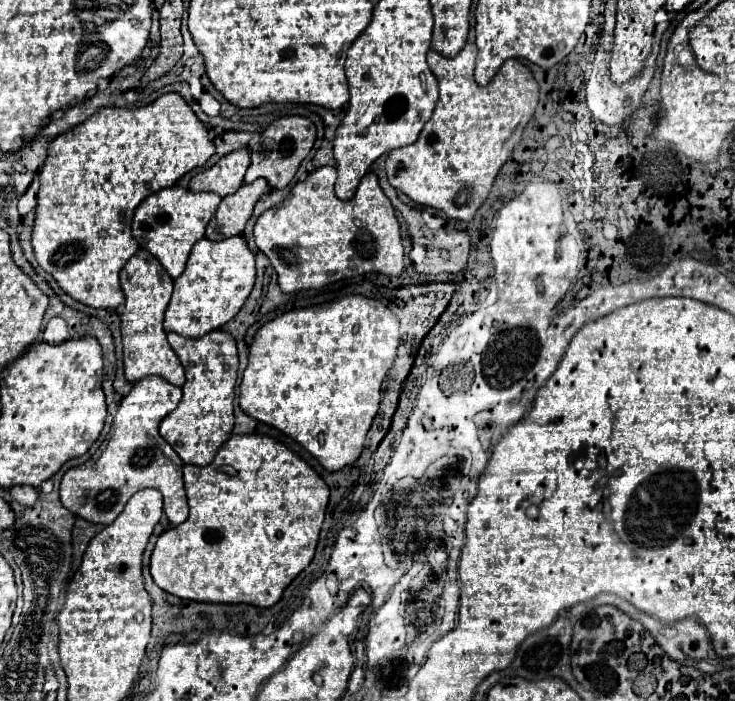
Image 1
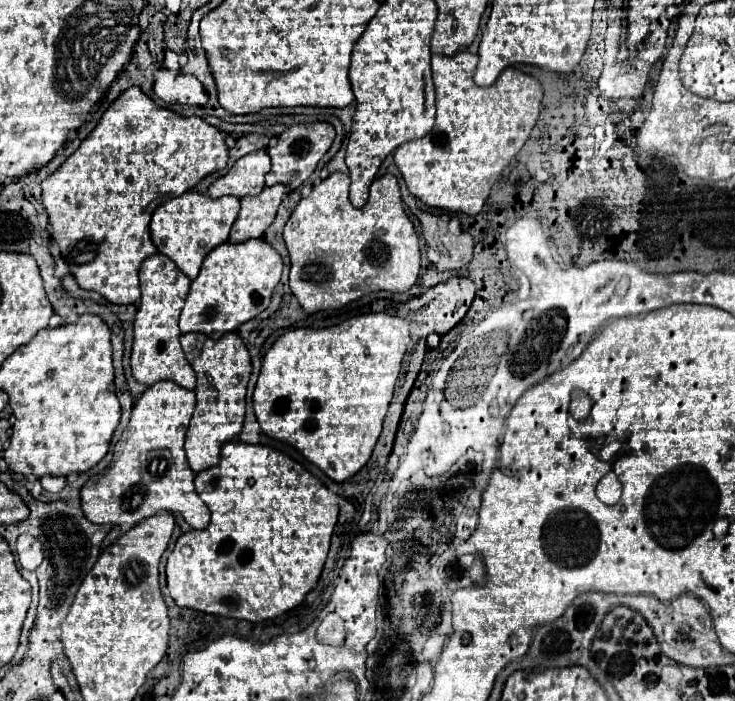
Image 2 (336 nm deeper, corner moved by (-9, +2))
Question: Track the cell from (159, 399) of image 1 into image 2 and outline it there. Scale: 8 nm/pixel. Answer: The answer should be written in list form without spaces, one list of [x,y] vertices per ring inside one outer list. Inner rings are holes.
[[[161,381],[151,385],[135,403],[133,413],[131,413],[131,421],[125,427],[125,449],[119,455],[119,459],[115,461],[115,465],[109,469],[109,473],[101,479],[91,479],[83,485],[81,489],[81,507],[85,517],[89,517],[89,521],[97,521],[97,523],[111,523],[111,525],[137,525],[139,521],[151,517],[153,513],[159,511],[169,511],[169,513],[181,513],[183,519],[193,527],[193,529],[205,529],[209,525],[209,517],[211,511],[207,509],[207,505],[199,499],[195,487],[193,487],[193,479],[195,473],[191,471],[187,457],[185,457],[185,433],[191,421],[195,409],[195,393],[187,391],[183,387],[179,387],[177,383],[171,381]]]

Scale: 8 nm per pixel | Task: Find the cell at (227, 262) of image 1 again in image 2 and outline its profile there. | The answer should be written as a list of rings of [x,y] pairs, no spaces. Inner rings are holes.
[[[249,239],[245,243],[223,243],[223,245],[219,245],[217,249],[213,249],[205,257],[199,275],[191,283],[189,295],[185,299],[185,307],[183,307],[181,317],[179,317],[181,333],[195,331],[195,333],[203,333],[203,335],[211,337],[213,341],[217,341],[225,333],[235,331],[241,323],[251,321],[253,317],[257,317],[261,311],[265,311],[269,307],[273,289],[277,287],[277,283],[281,279],[281,271],[283,271],[281,255],[263,239]]]

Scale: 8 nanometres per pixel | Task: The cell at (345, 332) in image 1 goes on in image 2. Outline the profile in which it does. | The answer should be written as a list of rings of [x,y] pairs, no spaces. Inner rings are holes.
[[[367,313],[327,329],[291,329],[281,335],[263,357],[253,393],[253,409],[265,435],[289,443],[317,465],[329,479],[343,483],[371,457],[393,397],[403,355],[411,343],[409,323],[387,313]]]

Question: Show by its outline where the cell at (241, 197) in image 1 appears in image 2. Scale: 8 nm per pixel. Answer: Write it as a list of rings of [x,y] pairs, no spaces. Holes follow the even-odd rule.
[[[273,185],[261,191],[261,195],[257,197],[241,199],[241,211],[237,221],[233,223],[229,241],[243,243],[253,237],[263,237],[267,227],[273,223],[285,193],[287,193],[285,185]]]

